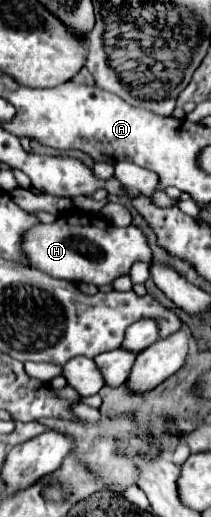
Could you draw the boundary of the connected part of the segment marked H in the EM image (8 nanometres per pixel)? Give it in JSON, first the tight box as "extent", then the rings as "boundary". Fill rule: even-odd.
{"extent":[21,210,153,284],"boundary":[[[69,210],[61,214],[53,224],[37,224],[21,236],[21,250],[25,254],[25,262],[29,268],[41,270],[53,278],[69,280],[75,284],[113,284],[119,276],[129,274],[131,266],[135,262],[147,262],[151,264],[153,252],[147,244],[147,238],[137,226],[127,226],[127,228],[117,228],[113,224],[107,224],[103,218],[95,214],[87,214],[81,210]],[[79,242],[91,242],[99,248],[103,254],[101,260],[89,258],[81,248]]]}

